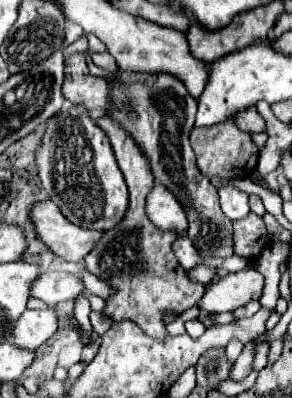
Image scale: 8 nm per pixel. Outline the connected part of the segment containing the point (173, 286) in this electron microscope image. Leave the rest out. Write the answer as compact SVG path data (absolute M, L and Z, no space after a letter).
M107 115L97 119L95 123L107 133L119 169L125 175L129 187L129 207L117 227L103 231L103 237L95 243L95 249L91 249L91 253L85 257L85 265L95 277L115 289L115 293L105 299L101 315L109 317L111 321L135 321L149 337L163 339L165 335L169 335L163 315L181 315L183 311L191 309L203 297L205 285L191 281L189 271L173 255L173 243L179 237L187 237L187 231L161 231L145 215L145 197L149 195L155 181L149 163L147 159L143 159L143 153L137 149L135 141L131 141L131 137L127 137L127 133L123 133L123 129L115 125L115 121L111 121Z

